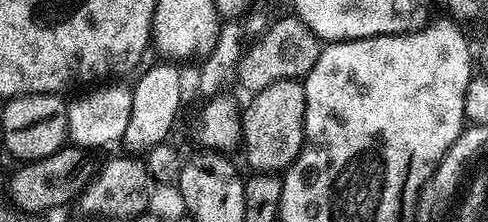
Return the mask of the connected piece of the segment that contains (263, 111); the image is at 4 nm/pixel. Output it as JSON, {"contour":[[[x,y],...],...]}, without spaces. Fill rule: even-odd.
{"contour":[[[300,80],[270,82],[266,90],[251,93],[248,105],[243,105],[240,117],[240,138],[244,160],[256,174],[283,173],[298,158],[304,145],[304,119],[306,118],[306,90]]]}

